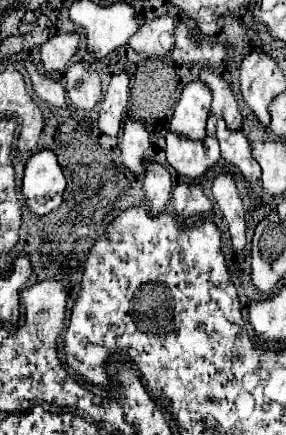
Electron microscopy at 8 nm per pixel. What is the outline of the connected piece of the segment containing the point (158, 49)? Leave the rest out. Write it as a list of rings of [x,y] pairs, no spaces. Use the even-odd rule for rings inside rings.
[[[160,16],[144,26],[130,38],[130,46],[146,58],[170,56],[174,50],[176,22],[172,16]]]

